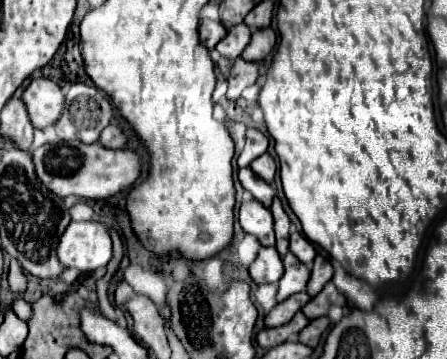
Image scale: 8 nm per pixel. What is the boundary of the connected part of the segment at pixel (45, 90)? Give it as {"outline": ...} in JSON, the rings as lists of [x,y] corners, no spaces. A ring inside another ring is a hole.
{"outline":[[[30,76],[30,84],[22,92],[30,122],[34,128],[54,126],[58,114],[62,114],[64,94],[60,86],[44,76]]]}

